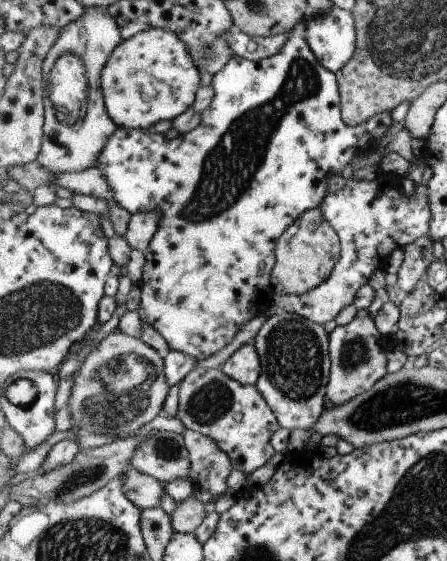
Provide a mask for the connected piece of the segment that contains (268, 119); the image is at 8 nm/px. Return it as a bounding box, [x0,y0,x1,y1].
[97,20,393,362]

